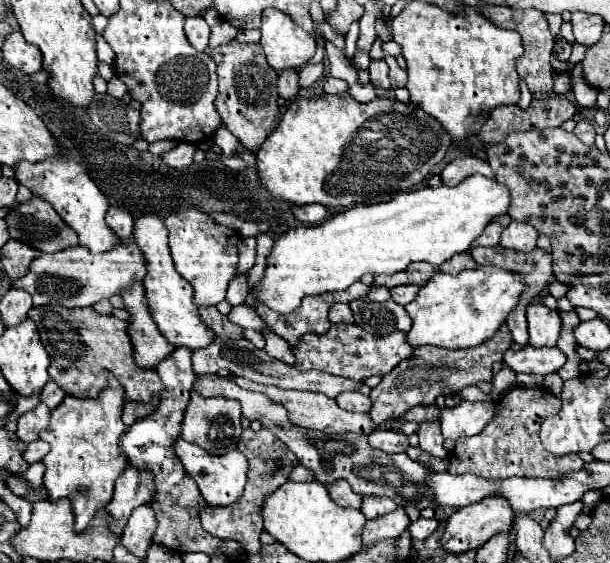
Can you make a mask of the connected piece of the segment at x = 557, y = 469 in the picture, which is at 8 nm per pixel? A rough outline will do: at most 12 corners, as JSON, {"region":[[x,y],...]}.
{"region":[[513,387],[487,427],[459,439],[449,473],[483,479],[555,479],[577,455],[539,443],[561,399]]}

